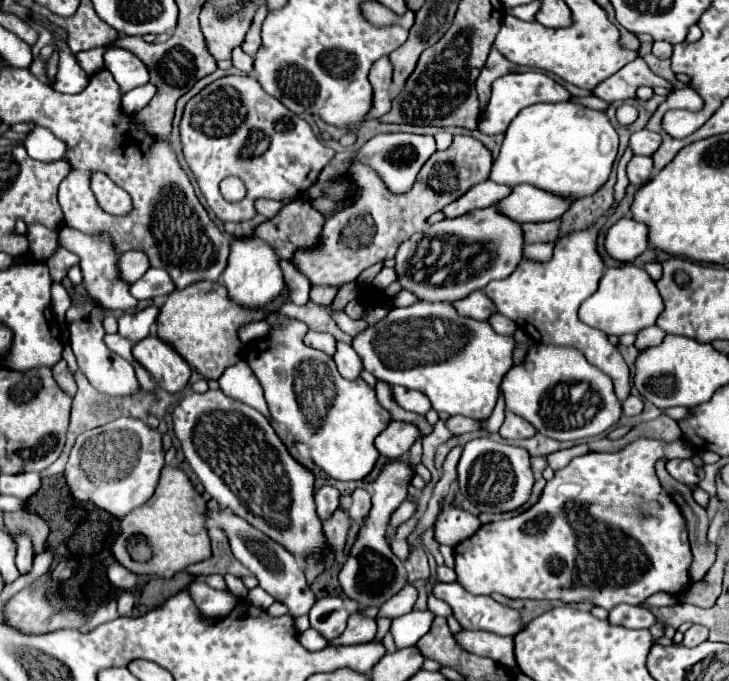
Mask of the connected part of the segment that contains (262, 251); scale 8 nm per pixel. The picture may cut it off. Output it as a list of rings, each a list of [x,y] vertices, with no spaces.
[[[258,237],[232,241],[228,267],[220,275],[220,283],[228,291],[228,299],[246,309],[264,309],[284,291],[284,277],[278,267],[278,255]]]

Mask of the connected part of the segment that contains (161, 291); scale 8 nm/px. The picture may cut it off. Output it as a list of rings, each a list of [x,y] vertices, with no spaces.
[[[150,269],[146,271],[146,275],[142,275],[142,279],[138,279],[138,283],[130,285],[130,295],[134,295],[140,301],[150,297],[166,297],[172,291],[174,283],[170,275],[162,269]]]

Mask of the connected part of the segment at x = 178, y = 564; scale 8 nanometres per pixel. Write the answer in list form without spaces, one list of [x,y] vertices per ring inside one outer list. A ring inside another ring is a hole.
[[[164,467],[154,495],[142,507],[130,511],[122,519],[120,535],[112,543],[114,559],[136,575],[154,575],[162,579],[170,579],[174,573],[186,569],[188,565],[208,559],[210,539],[204,529],[202,511],[206,511],[206,503],[194,491],[190,479],[180,469]],[[144,545],[148,547],[148,551],[152,551],[150,559],[148,561],[132,559],[130,547],[144,547]]]

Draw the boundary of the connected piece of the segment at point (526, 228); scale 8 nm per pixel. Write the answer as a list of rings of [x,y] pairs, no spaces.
[[[558,221],[548,223],[522,223],[524,243],[554,243],[558,237]]]

